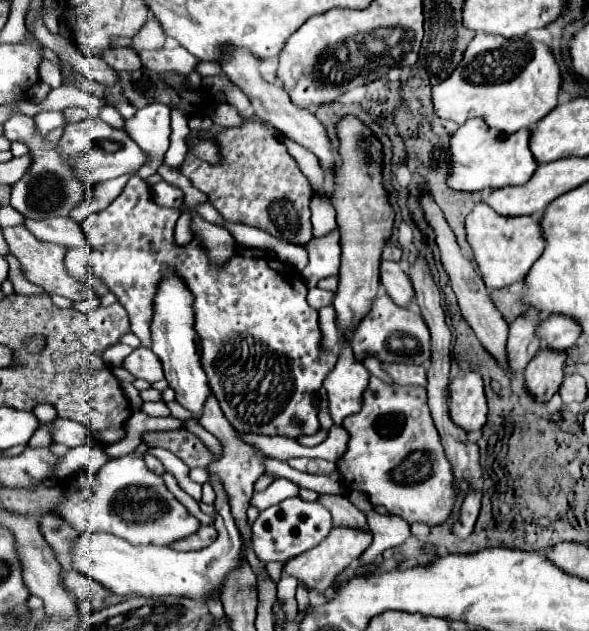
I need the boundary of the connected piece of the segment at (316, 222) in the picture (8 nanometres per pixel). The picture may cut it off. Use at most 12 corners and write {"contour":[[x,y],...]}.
{"contour":[[313,188],[311,222],[315,236],[337,228],[329,194]]}

